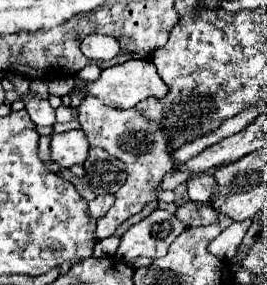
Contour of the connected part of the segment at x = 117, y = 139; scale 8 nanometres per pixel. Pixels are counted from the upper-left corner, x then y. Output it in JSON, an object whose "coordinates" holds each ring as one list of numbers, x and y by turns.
{"coordinates":[[87,95,79,105,79,123,85,135,91,139,91,147,101,147,127,165,125,185,117,191,115,203,107,215,97,221,97,239,111,237,123,221,137,215,151,201,173,203,173,191,161,191,163,175,171,171,165,169,165,159,169,157,169,139,161,125,145,119,139,109,113,109,91,95]]}

